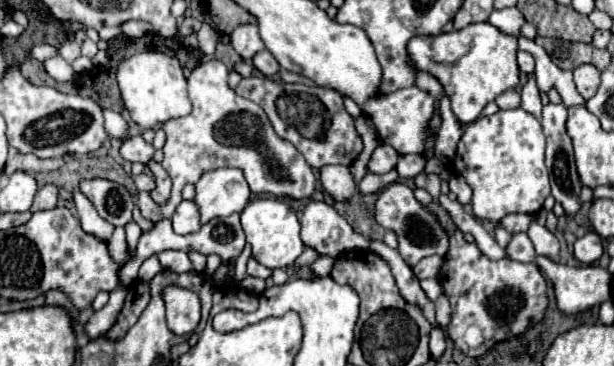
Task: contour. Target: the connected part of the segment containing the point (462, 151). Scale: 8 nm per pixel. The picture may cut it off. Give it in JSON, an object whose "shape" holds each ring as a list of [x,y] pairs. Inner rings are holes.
{"shape":[[[524,109],[498,111],[472,123],[462,123],[462,137],[456,145],[456,155],[448,163],[448,171],[464,177],[470,185],[476,219],[496,223],[508,213],[536,215],[542,209],[544,199],[550,195],[544,145],[546,137],[540,121]]]}

